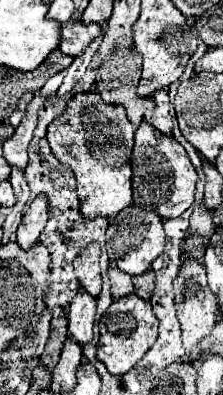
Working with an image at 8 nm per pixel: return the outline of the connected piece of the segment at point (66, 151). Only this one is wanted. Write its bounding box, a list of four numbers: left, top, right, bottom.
[48,91,136,219]

